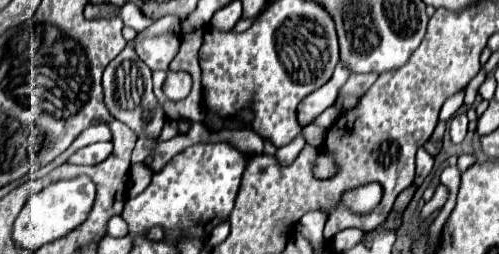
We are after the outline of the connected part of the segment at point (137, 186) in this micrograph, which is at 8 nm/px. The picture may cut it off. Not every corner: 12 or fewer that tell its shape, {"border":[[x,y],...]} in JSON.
{"border":[[149,164],[131,168],[131,196],[145,190],[153,178]]}

